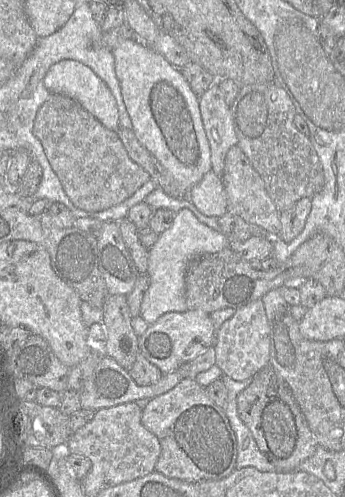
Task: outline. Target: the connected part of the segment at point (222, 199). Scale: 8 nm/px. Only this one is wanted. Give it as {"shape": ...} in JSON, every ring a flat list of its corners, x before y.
{"shape":[[212,170,188,192,188,199,204,215,221,217,227,212,227,197,221,176]]}

